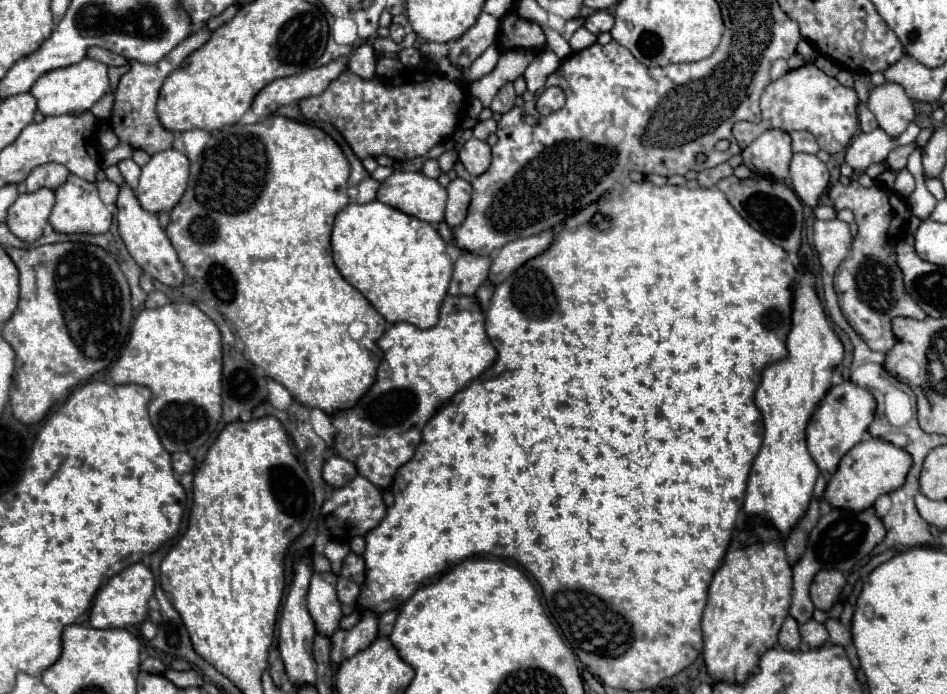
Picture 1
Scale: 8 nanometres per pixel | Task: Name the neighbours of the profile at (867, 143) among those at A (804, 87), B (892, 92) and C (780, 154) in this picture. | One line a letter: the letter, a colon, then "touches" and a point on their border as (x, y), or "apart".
A: touches (849, 143)
B: touches (897, 135)
C: apart

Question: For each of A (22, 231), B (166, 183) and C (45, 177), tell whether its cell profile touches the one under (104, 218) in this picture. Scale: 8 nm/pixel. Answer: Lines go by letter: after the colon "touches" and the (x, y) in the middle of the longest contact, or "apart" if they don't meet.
A: touches (52, 208)
B: apart
C: touches (63, 183)

